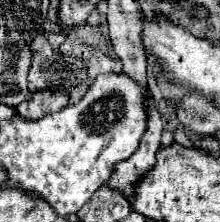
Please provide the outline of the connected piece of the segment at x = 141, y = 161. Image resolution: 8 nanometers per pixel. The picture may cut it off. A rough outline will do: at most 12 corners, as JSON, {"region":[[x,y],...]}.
{"region":[[148,102],[148,130],[136,154],[118,162],[106,186],[132,198],[156,164],[162,120]]}

